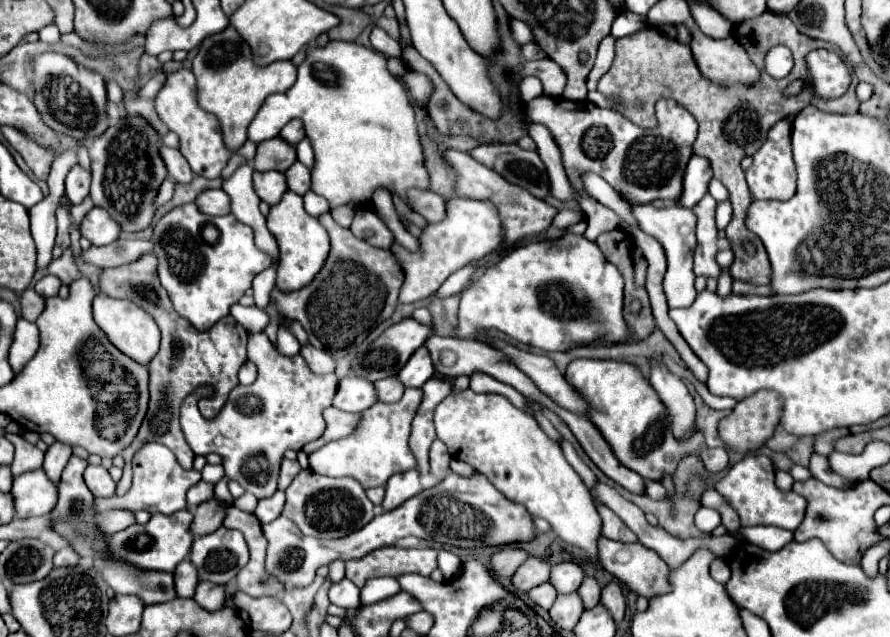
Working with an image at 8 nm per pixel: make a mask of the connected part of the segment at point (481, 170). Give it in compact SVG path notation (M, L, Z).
M446 149L444 157L448 159L448 163L452 163L452 167L456 167L456 171L460 175L460 183L456 187L460 191L460 195L464 195L468 199L488 199L498 207L500 219L502 219L502 229L504 229L504 243L500 245L500 249L508 249L508 247L512 247L514 243L518 243L526 237L540 235L542 231L546 231L546 227L550 227L554 215L558 213L556 207L552 207L546 201L534 197L524 187L518 187L518 185L506 181L494 169L488 169L486 165L482 165L480 161L476 161L468 153Z

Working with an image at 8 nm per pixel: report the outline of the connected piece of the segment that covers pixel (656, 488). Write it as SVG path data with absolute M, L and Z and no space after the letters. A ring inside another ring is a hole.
M644 479L644 485L646 485L646 495L650 499L666 499L668 493L664 491L664 487L660 487L658 481L652 481L652 479Z

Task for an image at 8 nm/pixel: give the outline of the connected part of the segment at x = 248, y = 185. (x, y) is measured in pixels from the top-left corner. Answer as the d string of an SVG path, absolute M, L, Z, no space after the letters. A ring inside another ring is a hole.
M248 163L240 165L234 171L234 175L222 183L222 189L230 195L232 215L238 221L250 225L256 235L256 245L262 251L268 251L268 255L272 255L272 259L276 259L278 245L276 245L276 239L272 237L272 233L266 229L266 217L258 209L260 197L256 195L254 185L252 185L252 173L254 173L252 165L248 165Z

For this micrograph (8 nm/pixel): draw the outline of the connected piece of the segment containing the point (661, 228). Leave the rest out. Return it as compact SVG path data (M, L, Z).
M652 203L646 205L630 205L630 213L636 219L638 227L646 231L648 235L656 237L668 257L668 271L664 277L664 293L670 309L674 307L688 307L692 301L695 301L697 292L694 288L694 273L692 273L692 251L696 247L696 215L692 209L668 205L662 209L656 209Z

